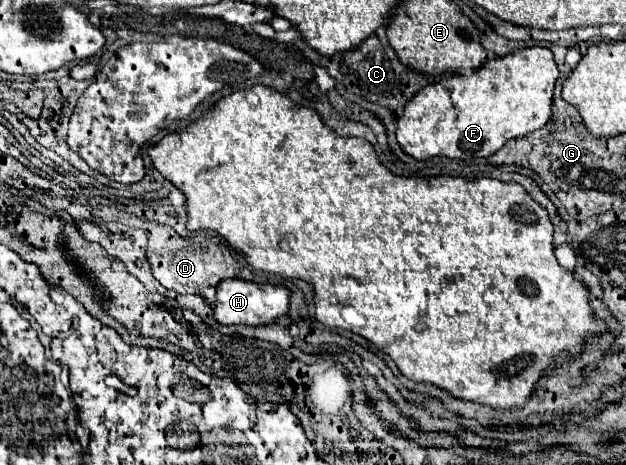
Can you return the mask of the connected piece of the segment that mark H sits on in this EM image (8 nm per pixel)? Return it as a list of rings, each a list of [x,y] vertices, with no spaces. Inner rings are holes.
[[[226,279],[216,287],[216,299],[212,303],[214,319],[222,325],[270,325],[276,317],[288,313],[290,291],[282,285],[258,285],[242,279]]]

